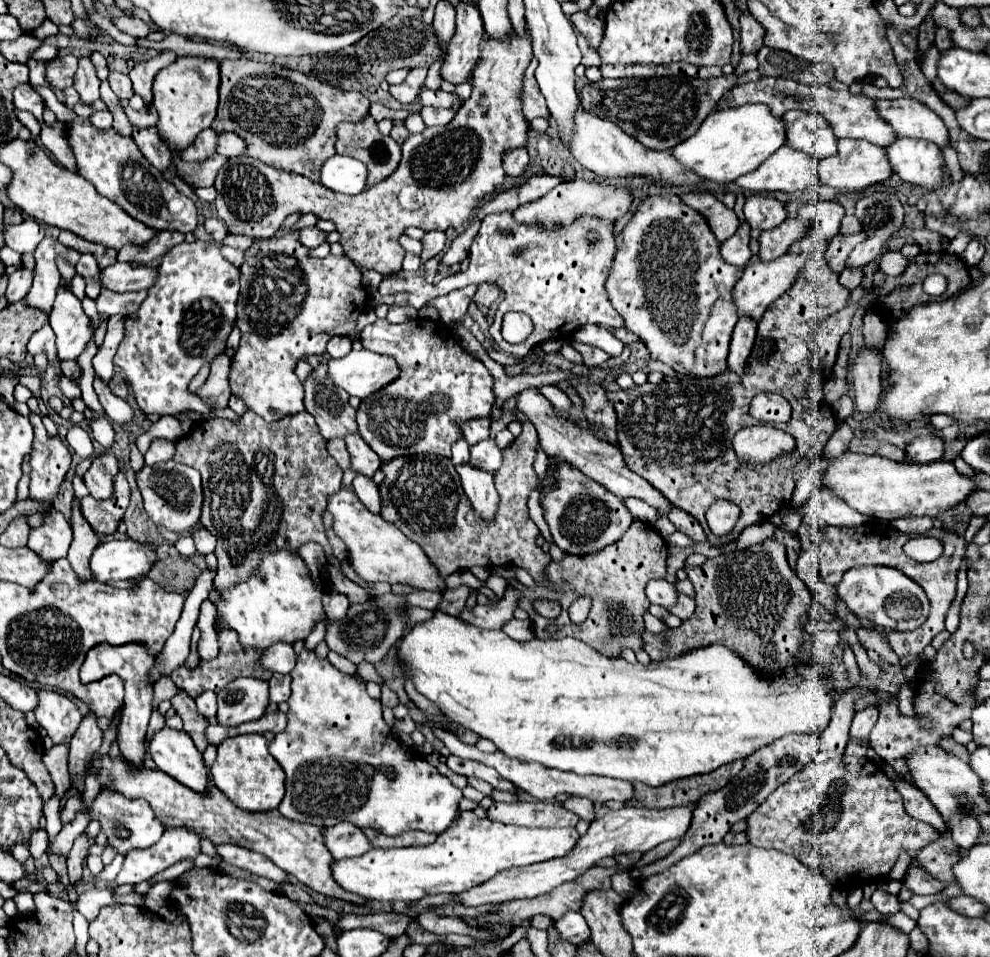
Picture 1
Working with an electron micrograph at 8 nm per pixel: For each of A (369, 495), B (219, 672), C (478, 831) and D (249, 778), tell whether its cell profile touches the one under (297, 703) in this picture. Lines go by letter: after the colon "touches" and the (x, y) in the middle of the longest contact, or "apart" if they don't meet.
A: apart
B: apart
C: touches (450, 824)
D: touches (282, 771)

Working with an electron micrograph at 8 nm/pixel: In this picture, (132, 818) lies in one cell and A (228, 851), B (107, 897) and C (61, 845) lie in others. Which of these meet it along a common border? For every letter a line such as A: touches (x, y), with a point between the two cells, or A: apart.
A: apart
B: apart
C: touches (78, 815)

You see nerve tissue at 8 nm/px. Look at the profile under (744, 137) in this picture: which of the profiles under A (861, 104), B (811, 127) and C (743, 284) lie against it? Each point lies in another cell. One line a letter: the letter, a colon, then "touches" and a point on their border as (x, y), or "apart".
A: touches (751, 103)
B: touches (785, 129)
C: apart

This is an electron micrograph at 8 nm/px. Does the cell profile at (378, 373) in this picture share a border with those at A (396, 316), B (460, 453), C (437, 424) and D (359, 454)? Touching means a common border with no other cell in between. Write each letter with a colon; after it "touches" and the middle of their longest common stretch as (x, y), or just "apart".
A: apart
B: apart
C: touches (394, 363)
D: apart

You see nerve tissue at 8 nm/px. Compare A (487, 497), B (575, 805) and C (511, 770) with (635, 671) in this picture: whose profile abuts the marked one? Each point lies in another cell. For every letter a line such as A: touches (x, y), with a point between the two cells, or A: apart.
A: apart
B: apart
C: touches (560, 768)

